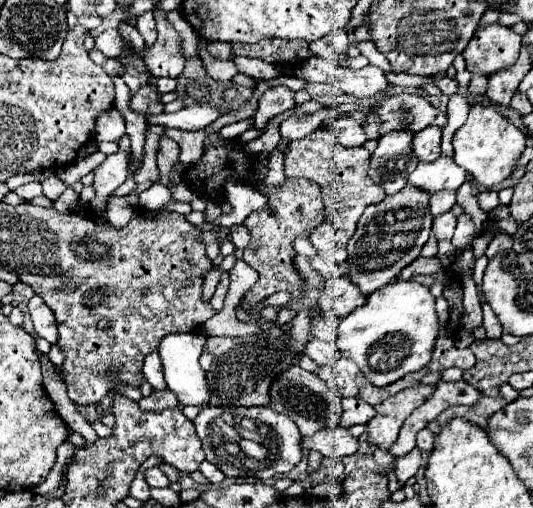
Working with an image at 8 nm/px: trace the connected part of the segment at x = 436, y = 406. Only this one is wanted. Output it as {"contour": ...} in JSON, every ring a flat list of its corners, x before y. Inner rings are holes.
{"contour":[[439,381,435,385,435,393,405,420,397,441,388,452,395,457,406,455,416,447,417,433,435,420,441,412,453,405,471,406,479,397,481,393,465,381]]}

